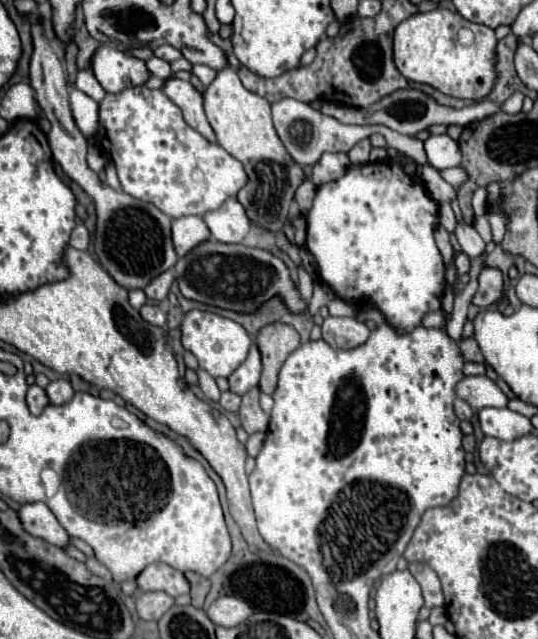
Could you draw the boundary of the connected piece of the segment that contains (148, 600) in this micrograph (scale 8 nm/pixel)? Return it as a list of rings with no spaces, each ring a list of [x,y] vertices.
[[[141,592],[137,594],[137,614],[141,620],[159,620],[173,606],[173,598],[165,592]]]

